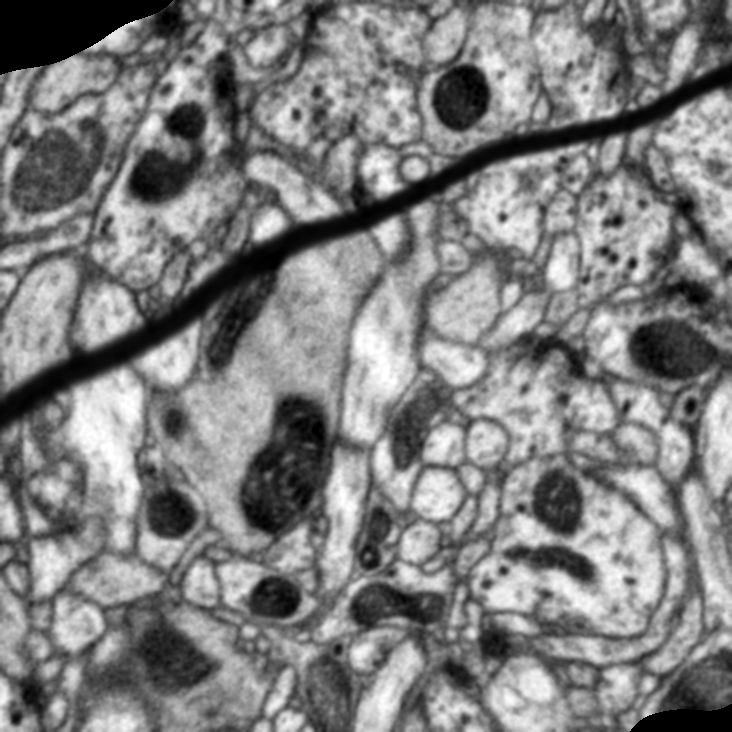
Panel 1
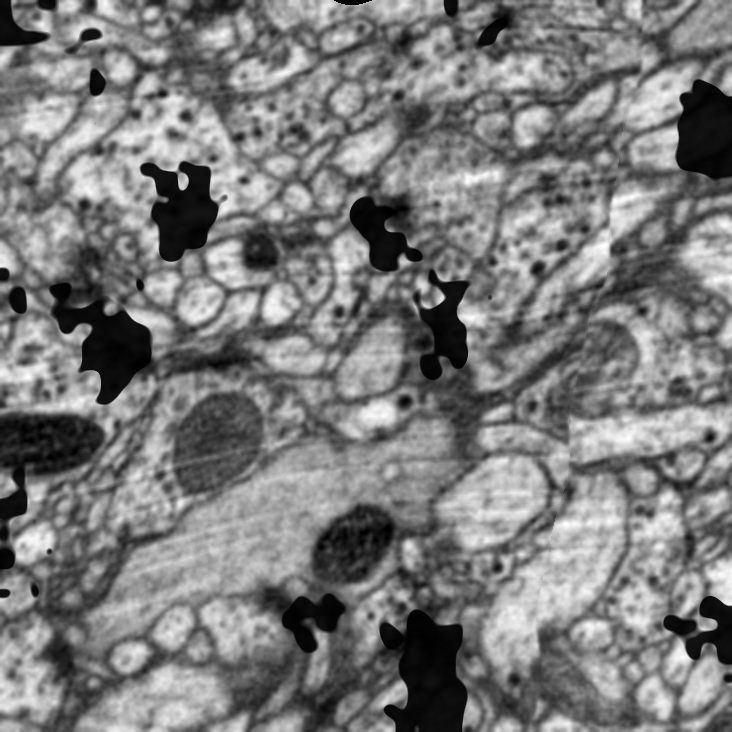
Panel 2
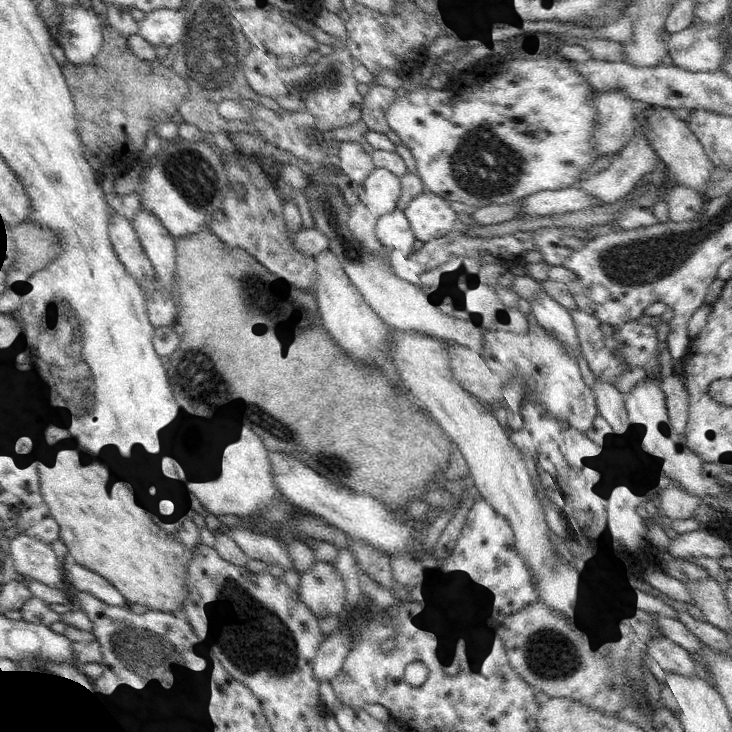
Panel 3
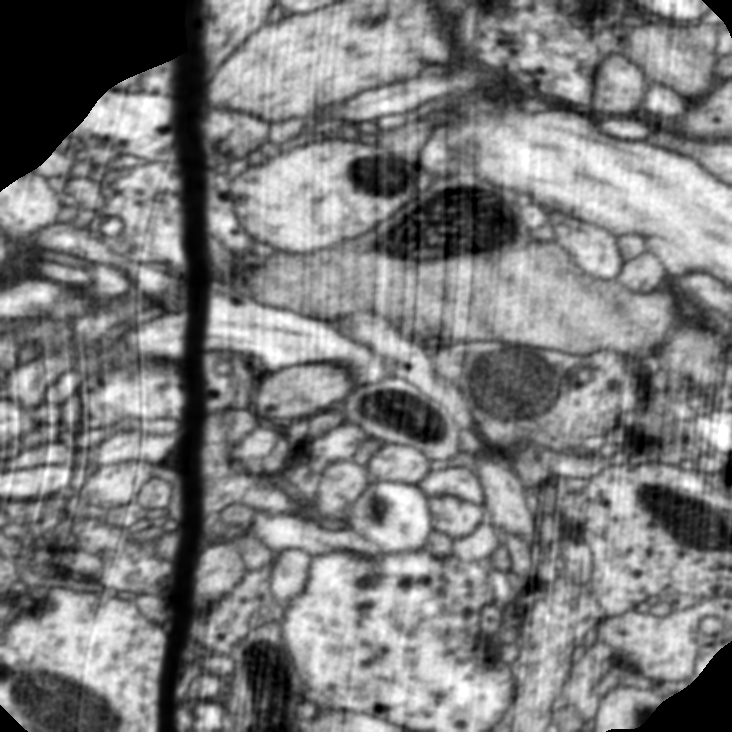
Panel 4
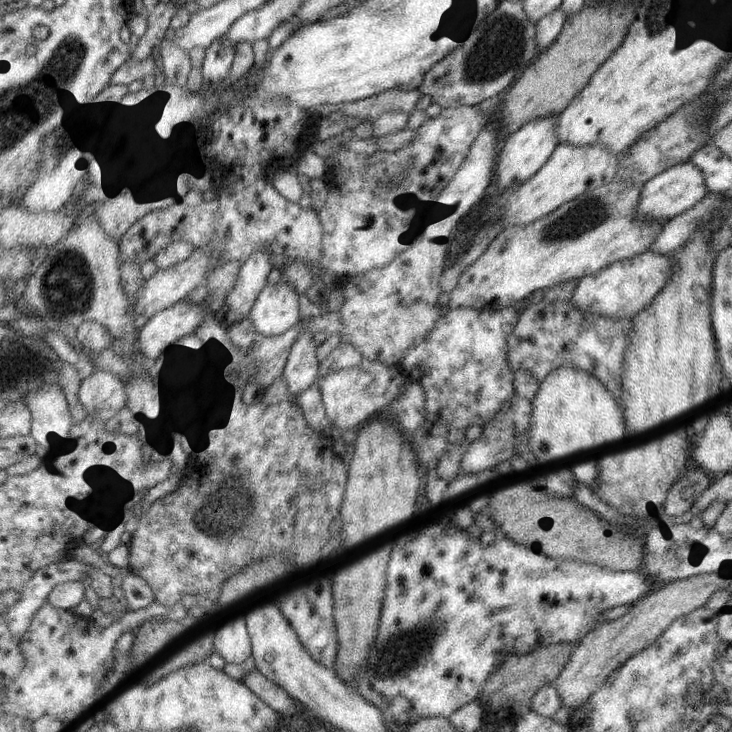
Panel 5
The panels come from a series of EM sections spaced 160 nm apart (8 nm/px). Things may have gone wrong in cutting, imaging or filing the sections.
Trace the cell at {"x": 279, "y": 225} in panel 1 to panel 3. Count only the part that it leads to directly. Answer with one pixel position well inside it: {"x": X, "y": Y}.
{"x": 322, "y": 589}

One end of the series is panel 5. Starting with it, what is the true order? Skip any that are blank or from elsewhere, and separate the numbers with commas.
5, 2, 4, 3, 1

